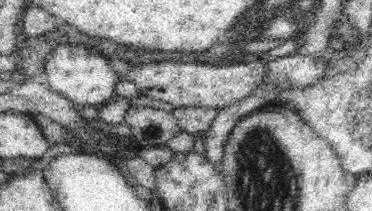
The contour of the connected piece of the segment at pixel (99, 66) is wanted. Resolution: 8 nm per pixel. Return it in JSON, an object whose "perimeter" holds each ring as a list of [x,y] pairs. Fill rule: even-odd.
{"perimeter":[[[62,45],[48,55],[43,72],[46,72],[50,90],[78,105],[99,107],[116,98],[113,94],[119,76],[112,69],[110,61],[98,50],[84,46]]]}

